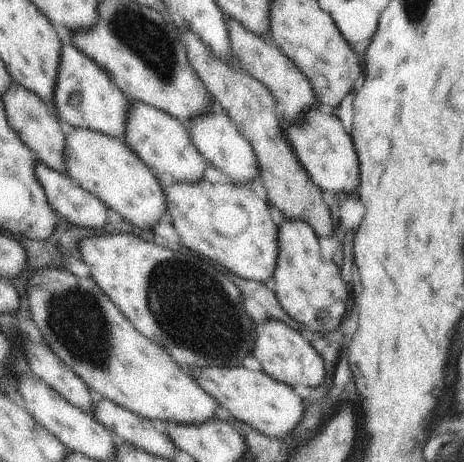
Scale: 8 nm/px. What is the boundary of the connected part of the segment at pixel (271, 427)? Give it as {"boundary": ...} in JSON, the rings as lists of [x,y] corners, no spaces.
{"boundary":[[[204,367],[204,369],[183,369],[210,395],[221,407],[242,423],[247,423],[270,438],[286,437],[300,423],[304,415],[304,401],[294,393],[291,385],[272,379],[262,370],[238,367]]]}

